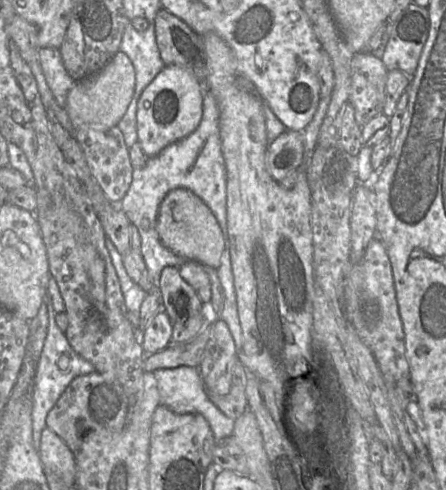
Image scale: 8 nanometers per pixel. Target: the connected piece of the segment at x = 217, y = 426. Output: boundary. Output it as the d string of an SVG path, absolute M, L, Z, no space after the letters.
M179 366L153 372L158 382L160 404L177 414L196 413L208 422L215 440L232 436L235 421L224 415L207 397L198 368Z

